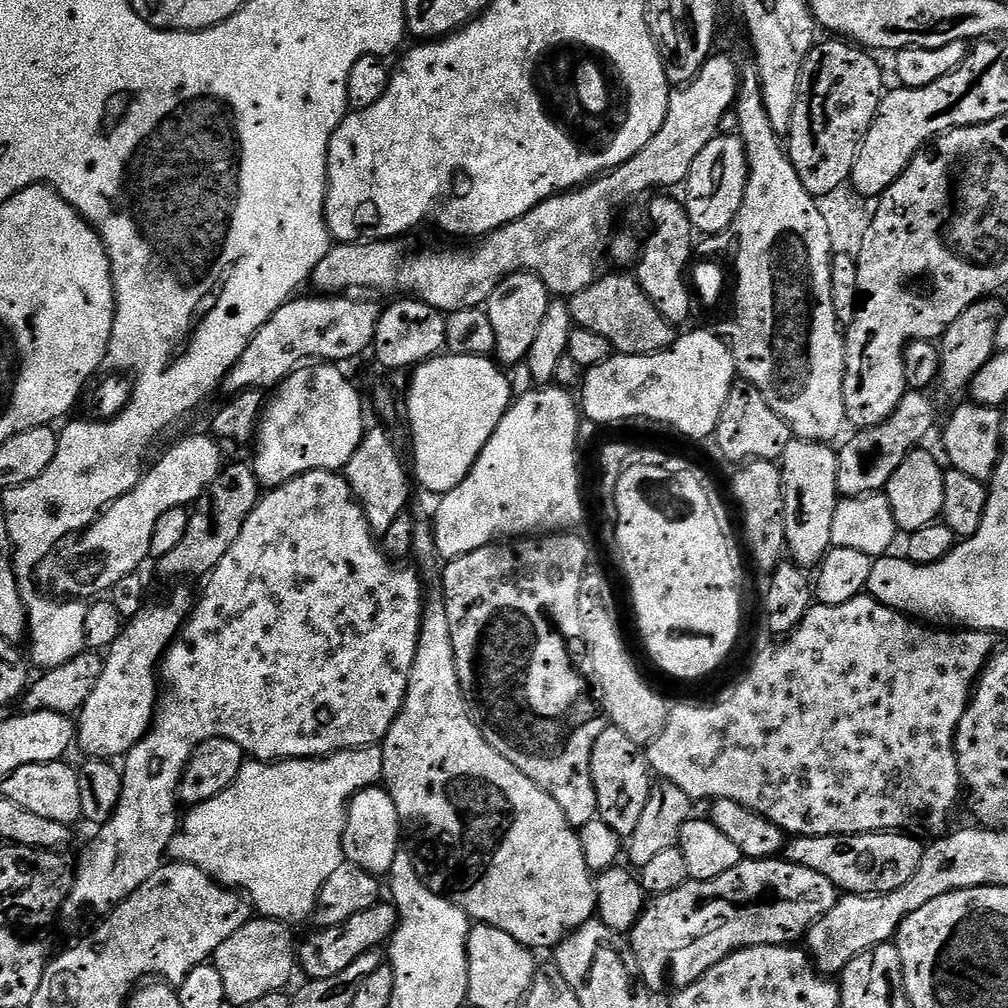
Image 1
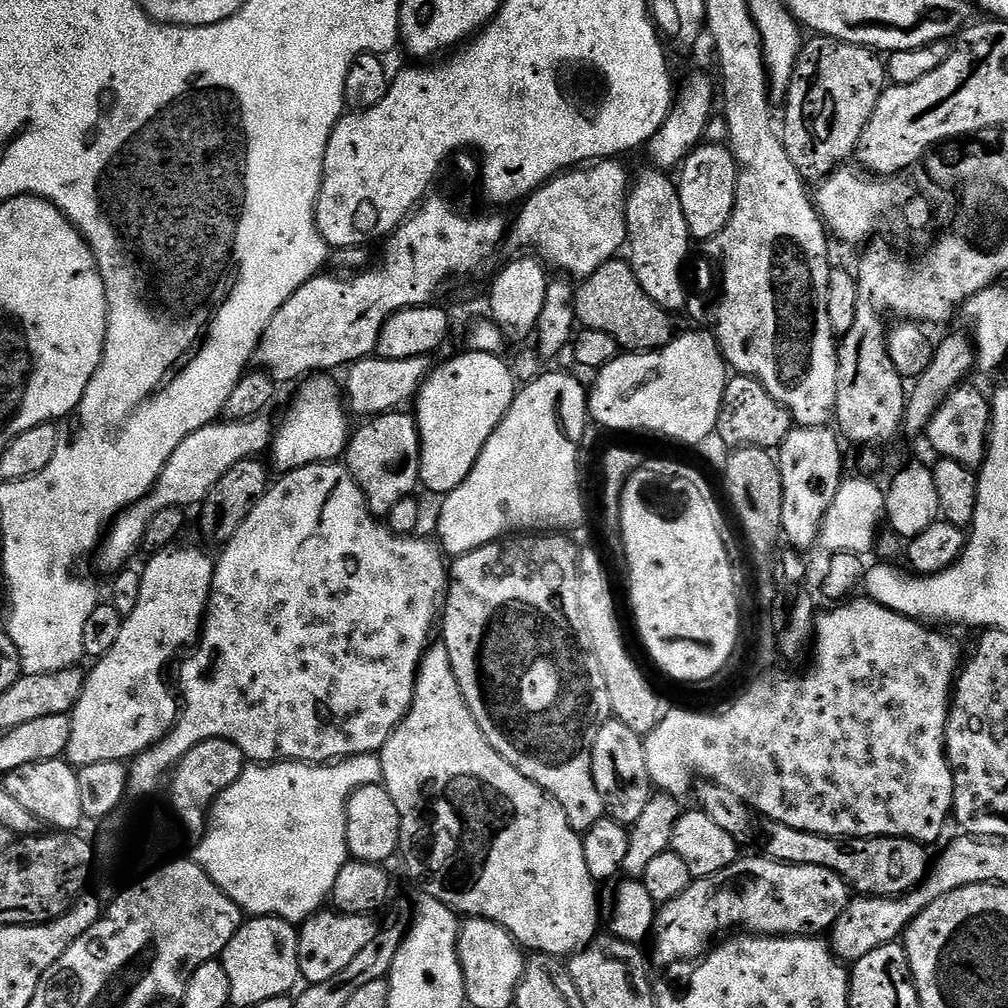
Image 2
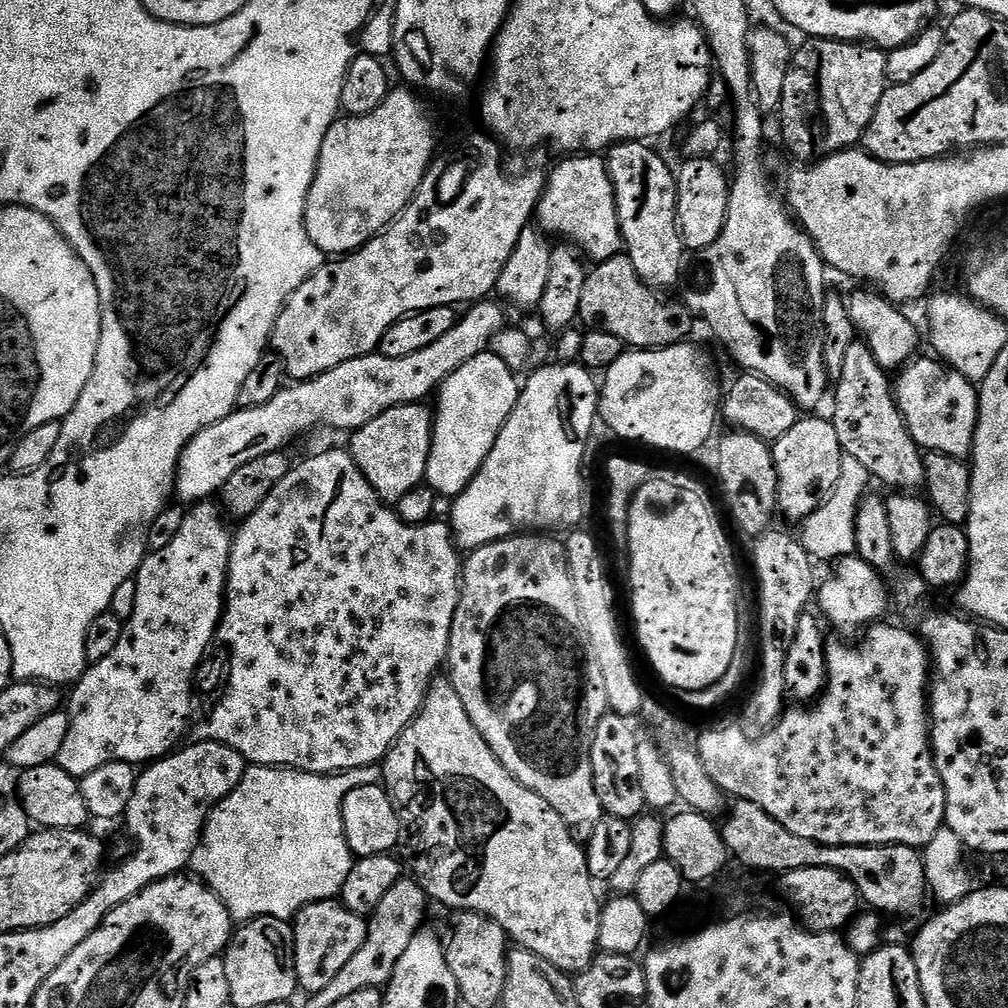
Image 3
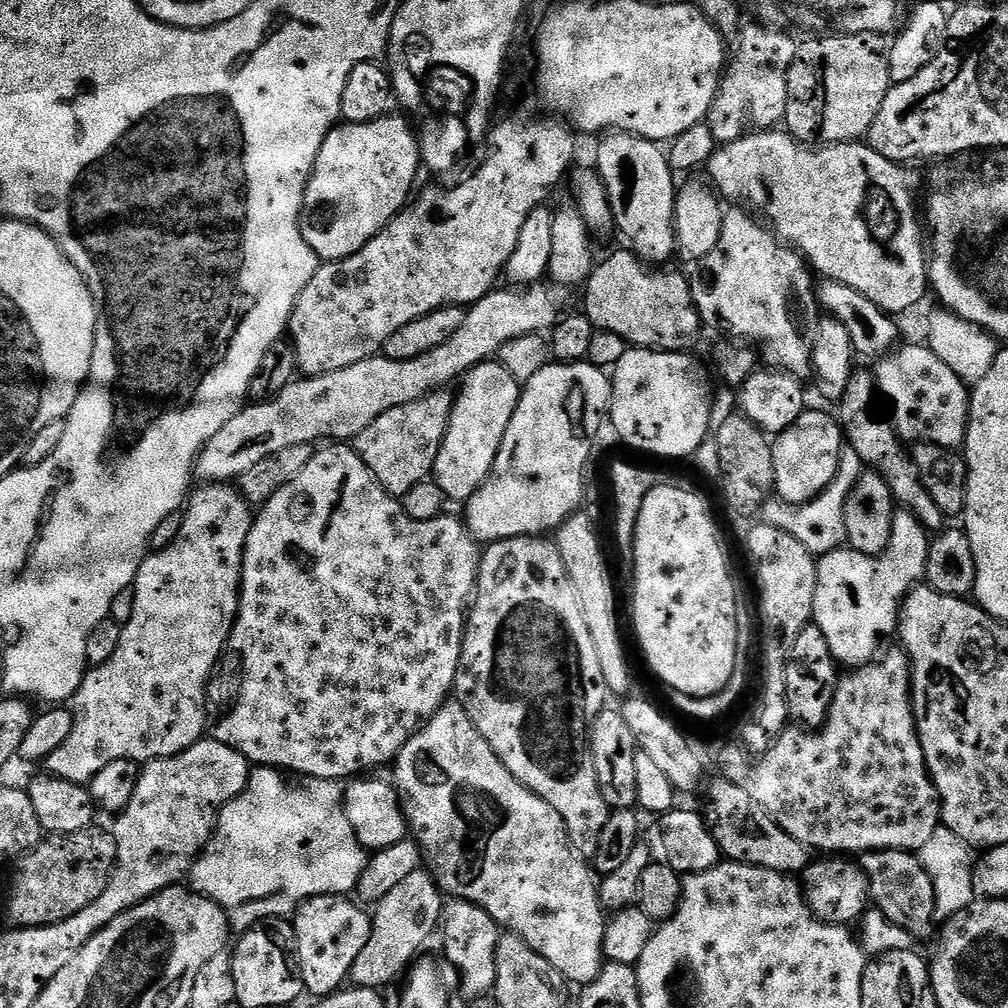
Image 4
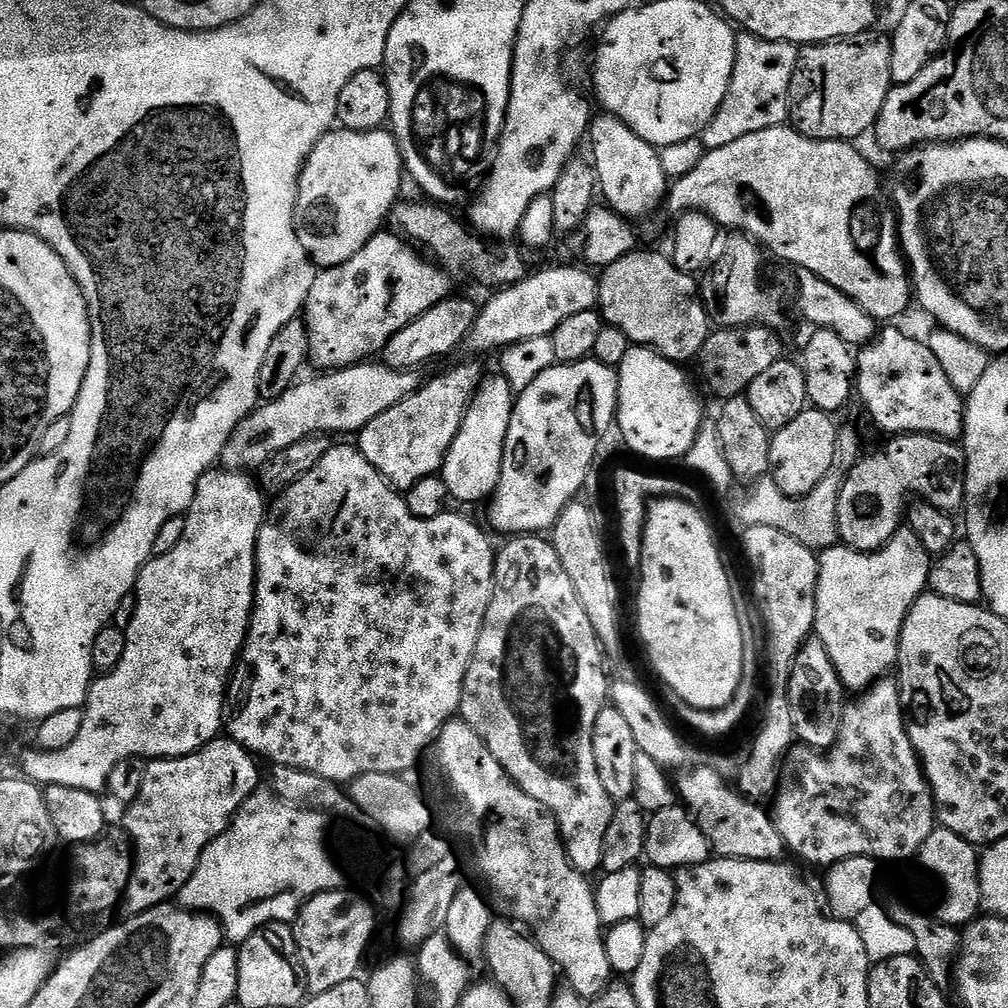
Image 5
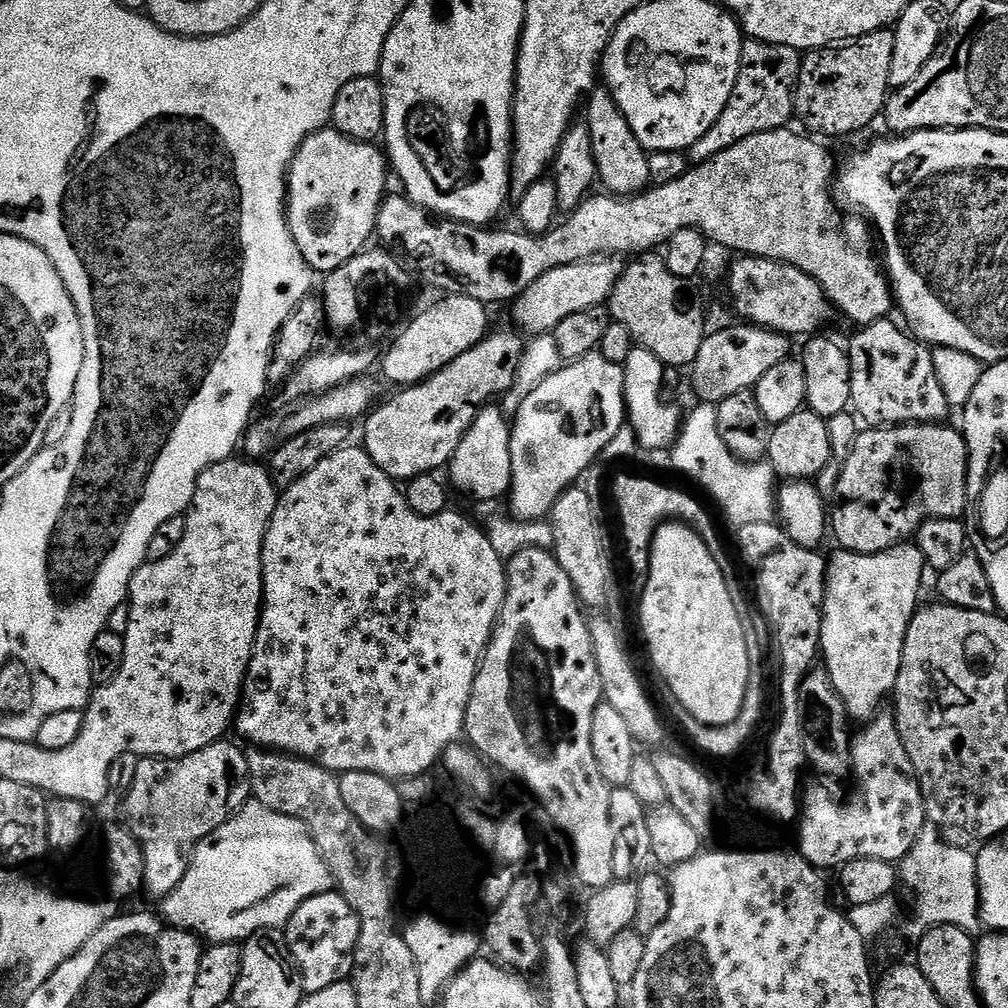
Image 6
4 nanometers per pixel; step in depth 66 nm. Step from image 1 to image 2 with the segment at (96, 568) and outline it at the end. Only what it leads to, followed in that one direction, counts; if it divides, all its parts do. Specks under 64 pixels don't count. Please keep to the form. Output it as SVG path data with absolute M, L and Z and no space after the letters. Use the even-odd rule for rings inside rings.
M268 418L213 422L183 440L178 450L174 450L170 462L164 467L163 474L158 478L151 492L137 504L130 505L112 521L98 548L101 566L109 574L121 571L127 565L124 563L136 551L138 553L141 551L146 528L150 526L150 518L154 518L154 514L167 508L187 509L188 504L199 505L210 494L218 478L226 474L226 470L238 466L238 462L267 453L272 446L274 424L264 419Z

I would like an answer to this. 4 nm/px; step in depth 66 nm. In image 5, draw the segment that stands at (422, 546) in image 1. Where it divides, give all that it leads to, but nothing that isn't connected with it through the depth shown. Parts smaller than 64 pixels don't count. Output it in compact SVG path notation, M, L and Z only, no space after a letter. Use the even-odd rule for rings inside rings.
M453 718L441 728L426 753L426 760L432 763L432 772L440 779L440 788L448 795L448 808L452 811L448 816L449 822L456 824L457 830L472 843L472 864L484 879L483 887L490 896L492 891L495 907L499 911L501 908L504 911L501 913L507 914L531 933L536 945L556 964L563 979L564 976L568 979L567 987L571 991L578 993L586 1002L595 1000L614 980L610 958L606 958L606 928L598 914L593 885L588 885L589 877L568 861L566 845L555 819L508 777L498 758L490 754L480 735L463 718Z

